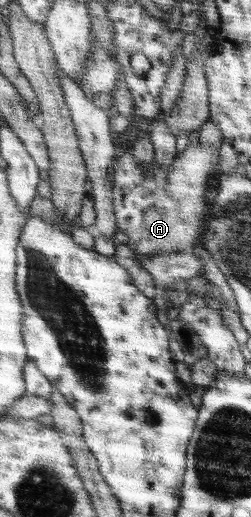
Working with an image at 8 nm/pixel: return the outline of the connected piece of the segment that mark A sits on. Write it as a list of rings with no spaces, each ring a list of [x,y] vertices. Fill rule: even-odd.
[[[189,143],[184,153],[177,154],[168,168],[153,162],[146,170],[148,173],[144,173],[139,162],[135,161],[129,145],[119,148],[110,169],[118,230],[126,233],[130,242],[136,243],[134,252],[142,256],[180,253],[184,248],[192,248],[190,242],[203,233],[198,226],[205,225],[200,220],[206,212],[204,194],[216,184],[221,173],[219,150],[205,144]]]

